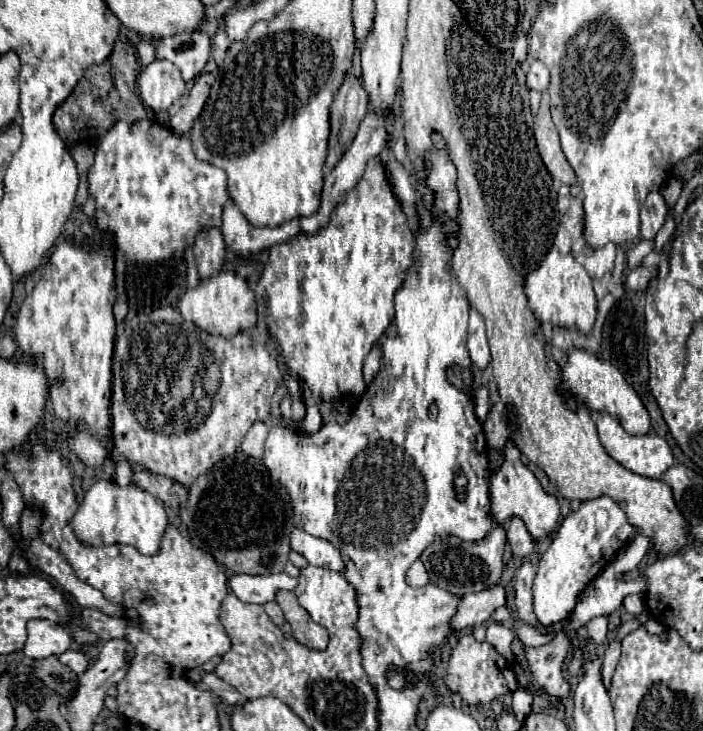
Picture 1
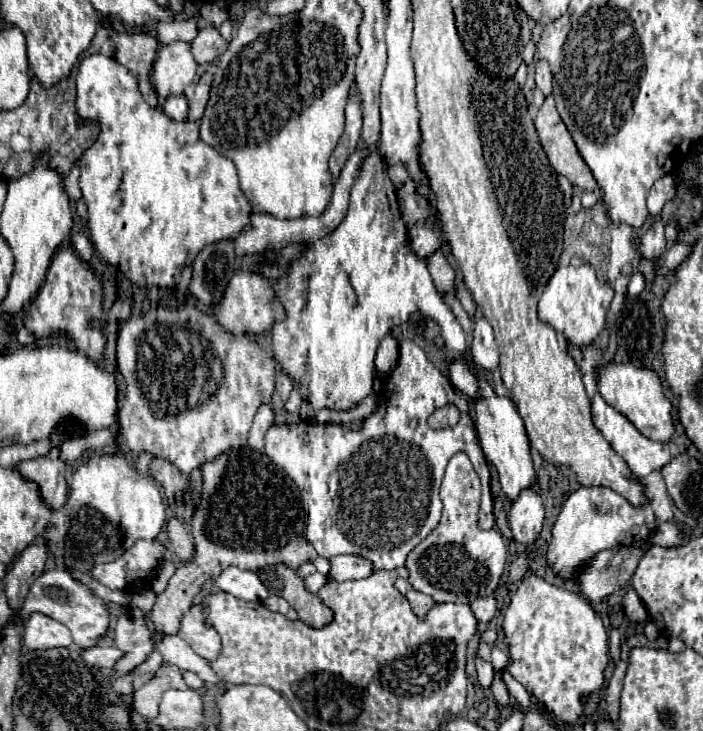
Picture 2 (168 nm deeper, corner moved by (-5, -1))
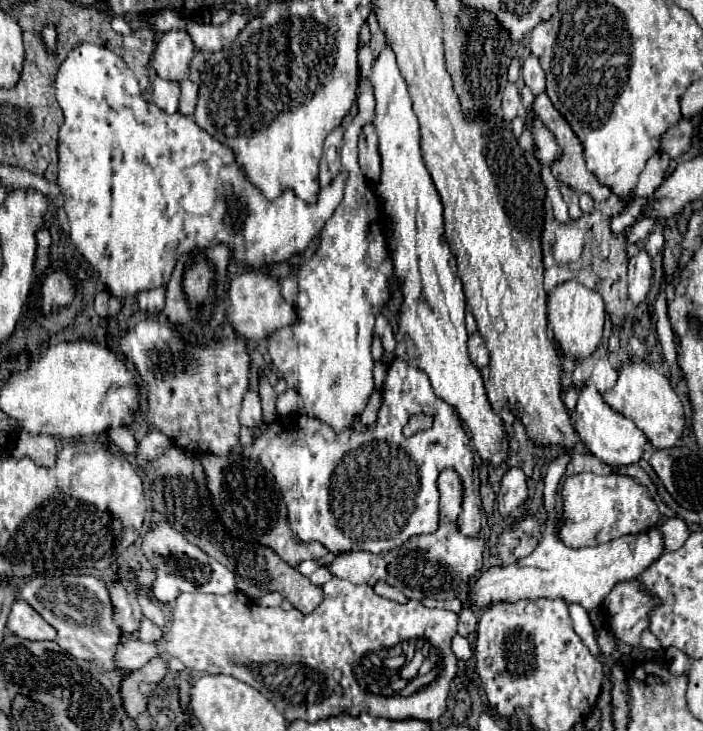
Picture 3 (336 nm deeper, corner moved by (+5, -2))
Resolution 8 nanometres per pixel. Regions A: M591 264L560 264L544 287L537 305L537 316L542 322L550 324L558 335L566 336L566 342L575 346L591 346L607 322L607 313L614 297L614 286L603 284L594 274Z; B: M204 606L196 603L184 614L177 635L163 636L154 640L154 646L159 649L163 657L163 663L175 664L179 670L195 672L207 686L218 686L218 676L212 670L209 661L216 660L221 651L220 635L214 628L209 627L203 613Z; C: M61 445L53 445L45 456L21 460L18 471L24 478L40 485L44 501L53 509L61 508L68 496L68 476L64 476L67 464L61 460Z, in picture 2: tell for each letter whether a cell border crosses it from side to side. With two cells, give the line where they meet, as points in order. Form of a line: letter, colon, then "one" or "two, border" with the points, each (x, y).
A: one
B: two, border (177, 635), (193, 649), (208, 661)
C: one

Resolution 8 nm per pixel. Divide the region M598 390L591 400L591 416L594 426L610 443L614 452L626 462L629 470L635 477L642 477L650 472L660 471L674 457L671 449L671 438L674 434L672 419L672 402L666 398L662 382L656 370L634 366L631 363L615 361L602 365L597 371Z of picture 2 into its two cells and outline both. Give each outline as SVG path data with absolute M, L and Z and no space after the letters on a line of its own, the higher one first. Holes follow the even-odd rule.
M615 361L602 365L597 375L597 388L608 405L618 410L620 414L624 414L632 424L636 425L636 429L650 440L671 444L670 439L675 429L672 419L673 405L664 394L664 388L656 370Z
M600 393L596 394L591 400L591 416L594 426L610 443L610 447L613 448L614 452L622 457L635 477L642 477L650 474L650 472L660 471L674 457L673 452L670 453L670 450L668 450L671 449L671 444L650 440L650 438L641 434L636 429L636 425L632 424L631 420L628 420L624 414L620 414L618 410L608 405Z

